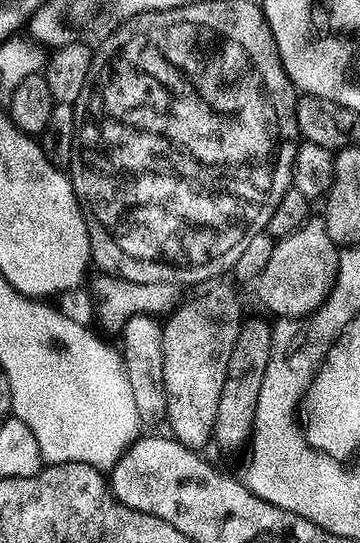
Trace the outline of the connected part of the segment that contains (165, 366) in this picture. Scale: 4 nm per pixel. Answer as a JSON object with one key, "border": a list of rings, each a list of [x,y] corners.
{"border":[[[220,286],[205,294],[196,294],[192,302],[181,301],[163,319],[162,380],[166,392],[166,408],[171,437],[197,452],[213,441],[212,429],[218,414],[218,396],[226,384],[226,364],[230,364],[230,348],[238,340],[242,313],[240,302]]]}

